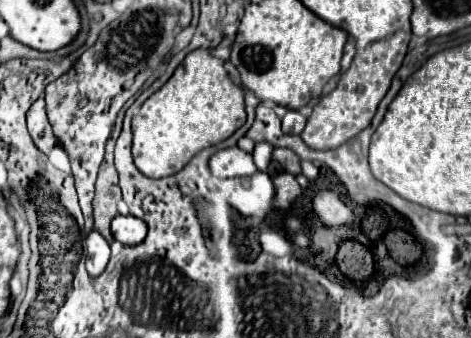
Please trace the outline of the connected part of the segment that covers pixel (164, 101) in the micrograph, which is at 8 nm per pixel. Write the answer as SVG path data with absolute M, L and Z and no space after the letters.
M195 49L183 59L171 79L157 93L153 93L133 117L133 161L147 177L169 177L181 171L201 149L223 143L227 137L231 137L245 123L245 119L247 113L243 105L243 89L231 81L223 67L223 59L211 55L209 49Z

